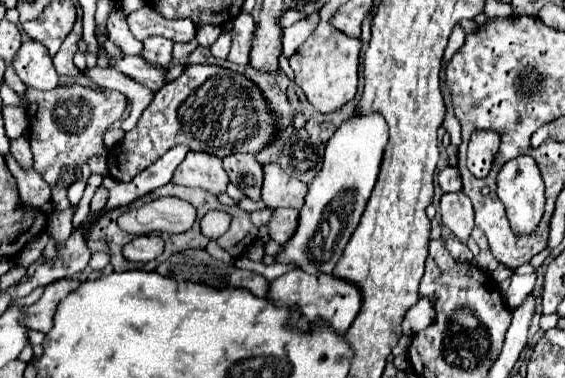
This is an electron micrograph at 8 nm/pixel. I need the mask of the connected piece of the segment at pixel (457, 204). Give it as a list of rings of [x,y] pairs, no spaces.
[[[464,192],[442,194],[440,214],[442,222],[452,230],[452,234],[460,242],[466,242],[470,238],[470,230],[474,228],[474,210],[470,198]]]

